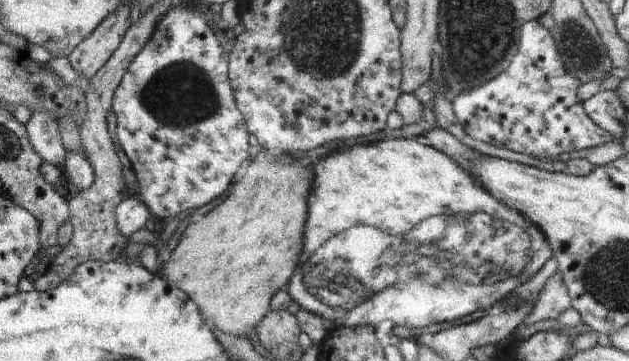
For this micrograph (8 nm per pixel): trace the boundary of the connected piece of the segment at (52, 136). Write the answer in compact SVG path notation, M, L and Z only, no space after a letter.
M33 111L26 123L26 131L35 153L45 163L62 167L66 161L66 151L61 141L59 124L47 111Z

